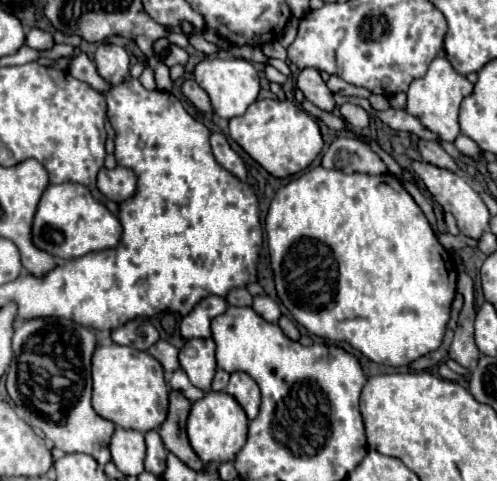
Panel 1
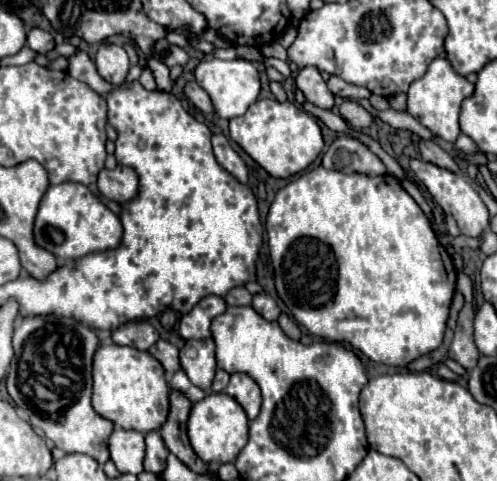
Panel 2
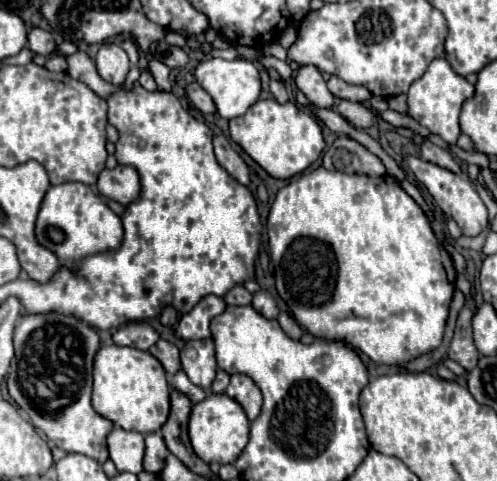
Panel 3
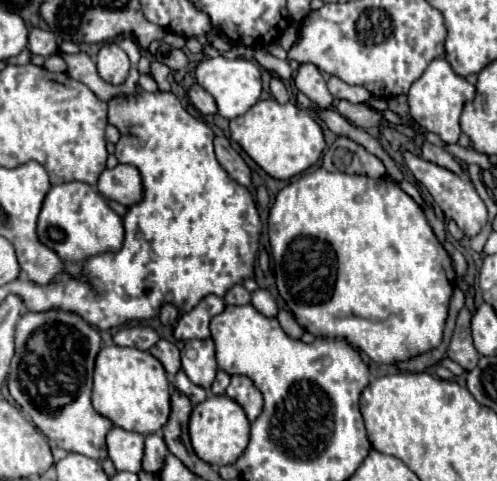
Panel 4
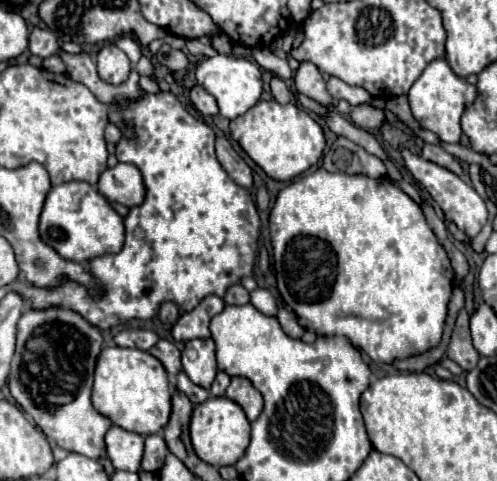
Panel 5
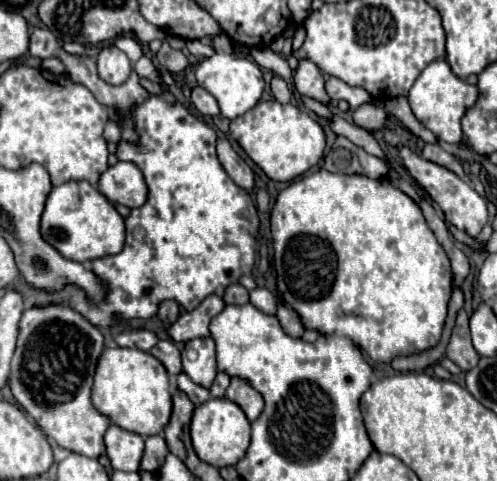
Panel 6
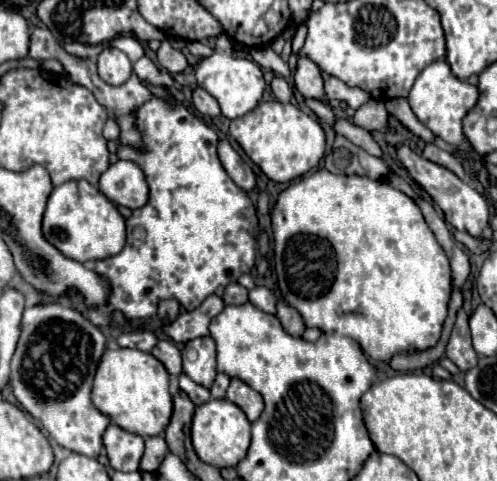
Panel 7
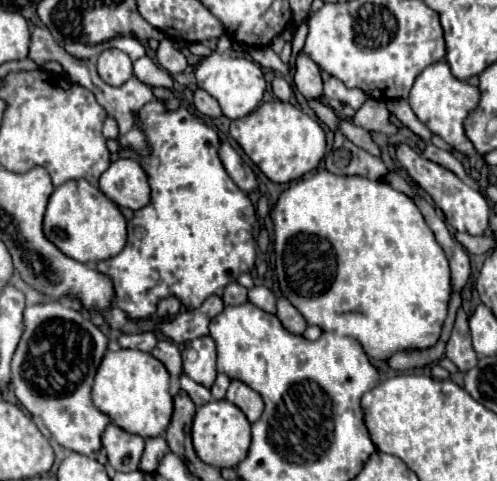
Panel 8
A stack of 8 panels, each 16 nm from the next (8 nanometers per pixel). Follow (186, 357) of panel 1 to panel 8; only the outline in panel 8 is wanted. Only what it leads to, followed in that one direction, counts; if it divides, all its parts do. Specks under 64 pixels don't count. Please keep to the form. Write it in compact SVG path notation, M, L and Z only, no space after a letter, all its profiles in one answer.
M210 336L192 340L182 351L183 373L210 388L216 380L216 346Z

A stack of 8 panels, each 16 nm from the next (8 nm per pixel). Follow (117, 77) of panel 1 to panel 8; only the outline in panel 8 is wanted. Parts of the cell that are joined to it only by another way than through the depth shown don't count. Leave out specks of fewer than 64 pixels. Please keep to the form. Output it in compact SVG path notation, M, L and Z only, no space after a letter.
M110 48L98 56L98 76L110 86L122 86L132 76L132 62L122 50Z

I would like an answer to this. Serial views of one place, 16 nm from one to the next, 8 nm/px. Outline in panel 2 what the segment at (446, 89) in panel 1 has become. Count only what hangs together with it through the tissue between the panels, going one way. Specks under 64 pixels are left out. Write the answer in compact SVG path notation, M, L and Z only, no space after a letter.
M434 58L432 64L428 66L428 72L414 80L408 90L408 114L420 120L430 132L440 136L446 142L454 142L460 134L458 126L458 114L460 114L460 104L464 98L468 98L474 92L474 84L470 84L464 76L454 72L450 62L446 58Z

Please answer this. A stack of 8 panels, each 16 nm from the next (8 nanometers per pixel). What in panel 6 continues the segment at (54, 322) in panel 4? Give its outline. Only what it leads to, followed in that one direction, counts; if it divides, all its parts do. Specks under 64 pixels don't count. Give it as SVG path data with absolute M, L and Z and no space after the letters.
M52 304L46 308L28 308L20 318L16 354L12 358L12 372L8 380L12 396L18 400L22 410L34 418L34 422L46 432L48 438L70 452L78 452L90 458L98 458L104 454L104 432L110 426L110 418L102 416L90 402L92 376L102 350L104 336L76 310L60 304Z

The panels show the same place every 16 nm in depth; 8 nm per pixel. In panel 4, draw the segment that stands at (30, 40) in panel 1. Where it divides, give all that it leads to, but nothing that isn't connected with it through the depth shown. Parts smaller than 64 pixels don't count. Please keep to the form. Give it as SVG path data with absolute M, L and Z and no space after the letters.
M32 28L32 32L28 34L28 48L32 54L40 54L40 56L52 56L58 52L54 34L42 28Z

